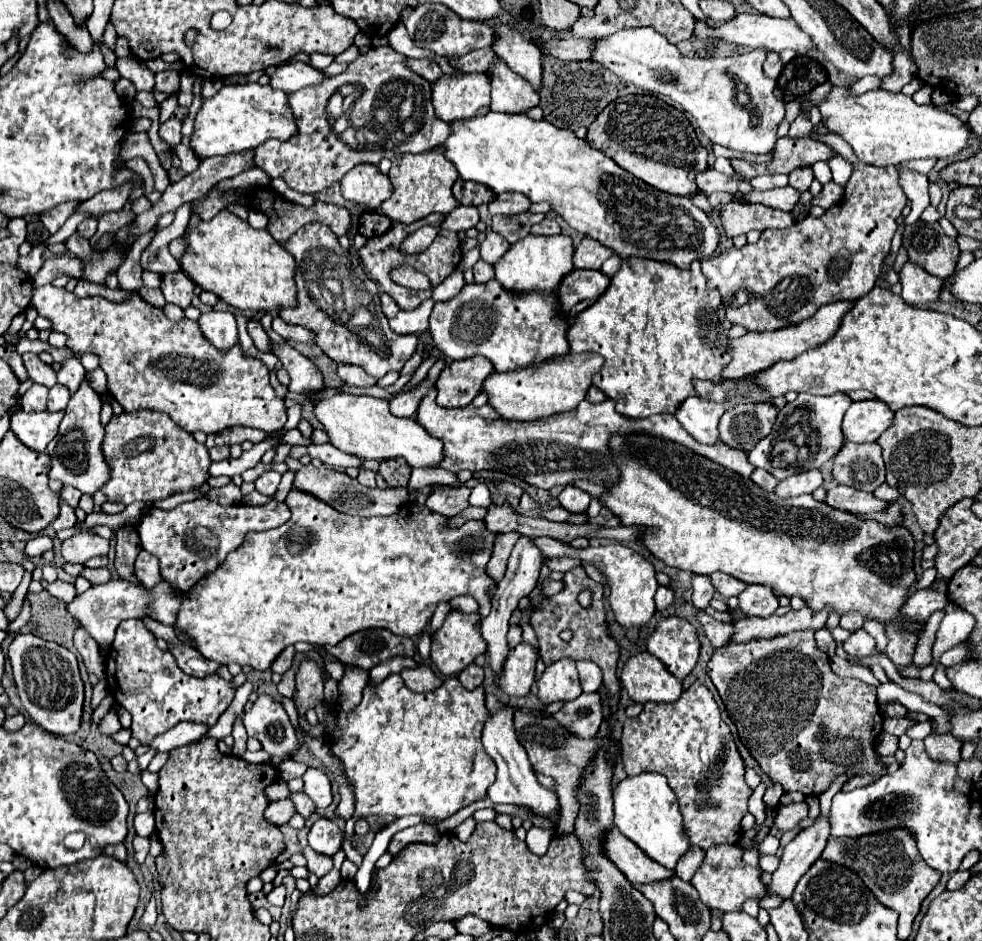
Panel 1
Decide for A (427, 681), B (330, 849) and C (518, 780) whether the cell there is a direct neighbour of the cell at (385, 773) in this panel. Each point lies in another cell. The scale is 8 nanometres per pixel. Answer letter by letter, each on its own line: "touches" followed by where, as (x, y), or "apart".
A: touches (415, 691)
B: touches (342, 840)
C: touches (488, 754)

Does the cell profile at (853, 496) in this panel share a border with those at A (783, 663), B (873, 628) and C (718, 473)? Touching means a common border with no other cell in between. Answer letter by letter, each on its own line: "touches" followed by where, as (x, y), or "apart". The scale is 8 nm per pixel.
A: apart
B: apart
C: touches (839, 509)

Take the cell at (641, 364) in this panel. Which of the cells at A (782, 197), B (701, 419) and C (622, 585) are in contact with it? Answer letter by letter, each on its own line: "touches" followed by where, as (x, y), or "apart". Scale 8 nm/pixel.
A: apart
B: touches (683, 401)
C: apart

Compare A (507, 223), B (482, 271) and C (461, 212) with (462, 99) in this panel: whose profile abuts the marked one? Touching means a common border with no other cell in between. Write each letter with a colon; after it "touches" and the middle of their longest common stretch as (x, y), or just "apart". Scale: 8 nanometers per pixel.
A: apart
B: apart
C: apart

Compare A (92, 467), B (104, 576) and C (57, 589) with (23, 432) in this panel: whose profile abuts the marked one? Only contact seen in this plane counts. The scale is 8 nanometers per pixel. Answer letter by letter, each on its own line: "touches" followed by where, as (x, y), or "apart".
A: touches (55, 433)
B: apart
C: apart

